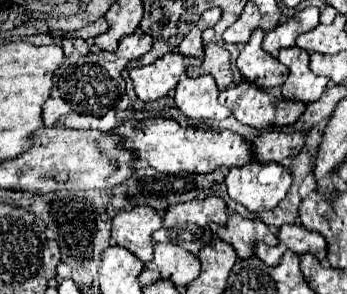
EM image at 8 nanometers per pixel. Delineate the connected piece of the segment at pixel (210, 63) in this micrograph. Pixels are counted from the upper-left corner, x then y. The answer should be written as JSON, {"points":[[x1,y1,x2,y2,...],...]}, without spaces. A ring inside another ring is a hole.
{"points":[[215,42,204,47,204,60,199,67,188,67,187,75,196,78,200,75,212,75,220,90,226,89,233,82,230,70,230,54]]}

